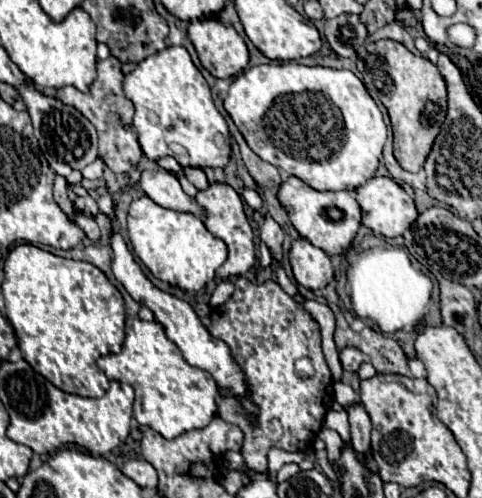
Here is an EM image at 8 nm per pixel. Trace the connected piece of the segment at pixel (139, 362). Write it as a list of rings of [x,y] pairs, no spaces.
[[[128,317],[126,341],[118,355],[106,355],[98,359],[98,367],[110,381],[132,385],[136,391],[134,417],[142,427],[158,431],[164,439],[176,439],[182,433],[206,427],[218,411],[218,385],[210,373],[192,367],[182,351],[172,343],[162,325],[156,321],[142,321]]]

